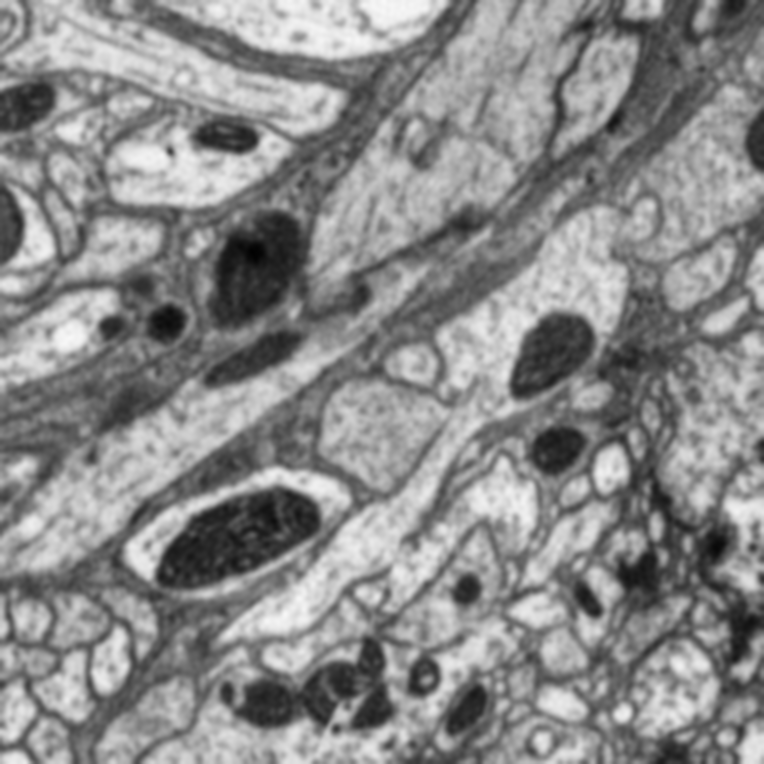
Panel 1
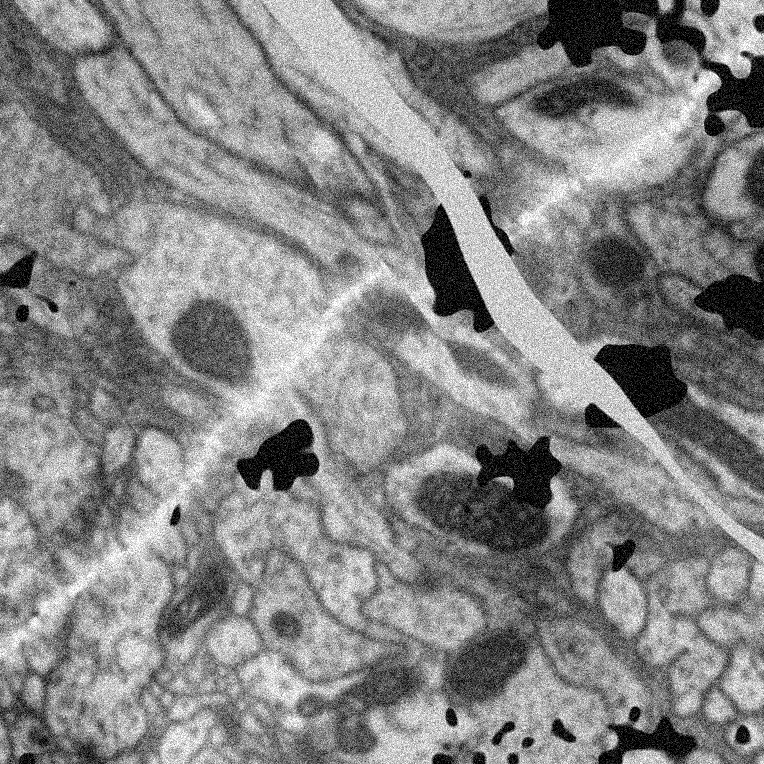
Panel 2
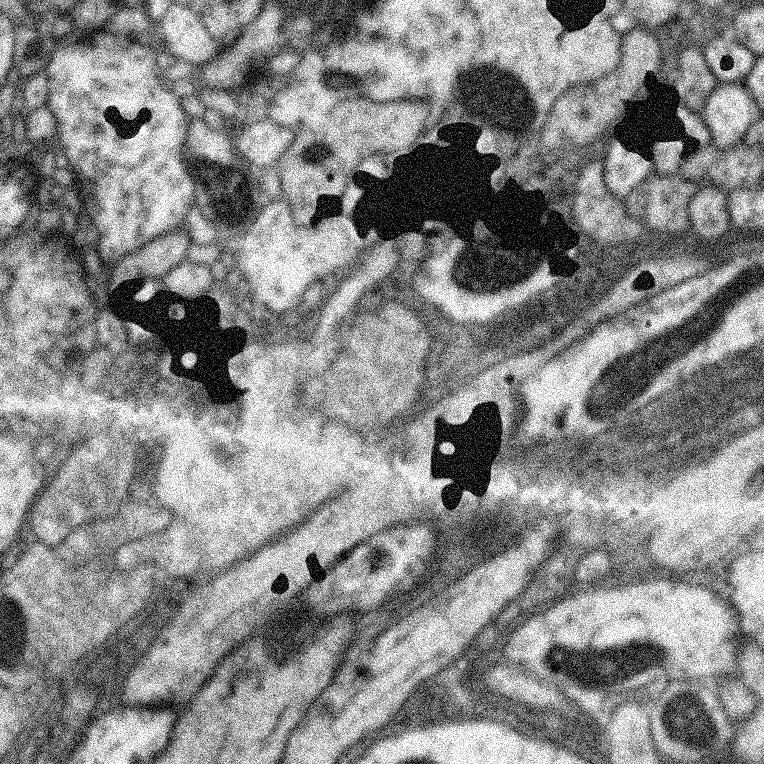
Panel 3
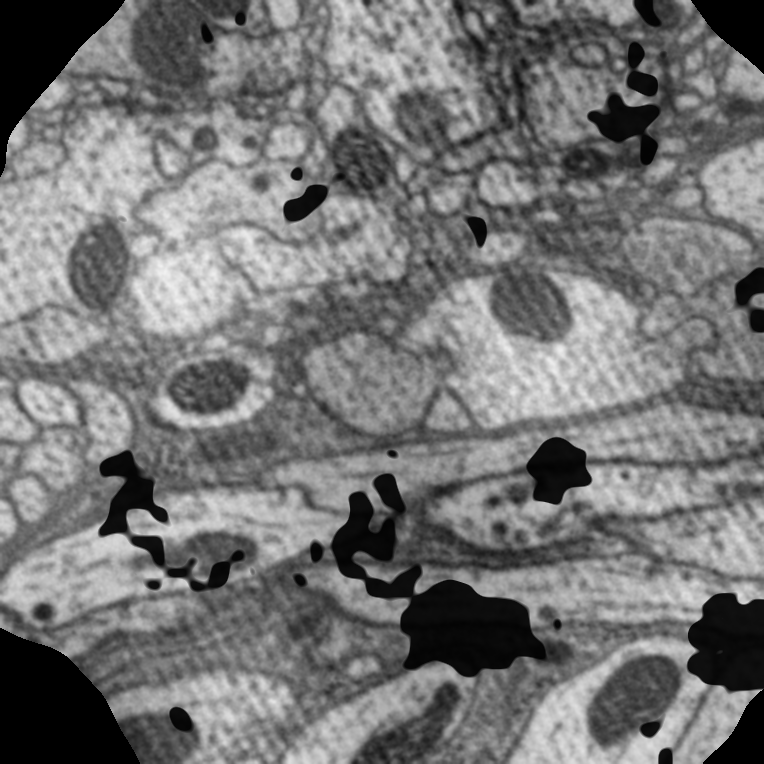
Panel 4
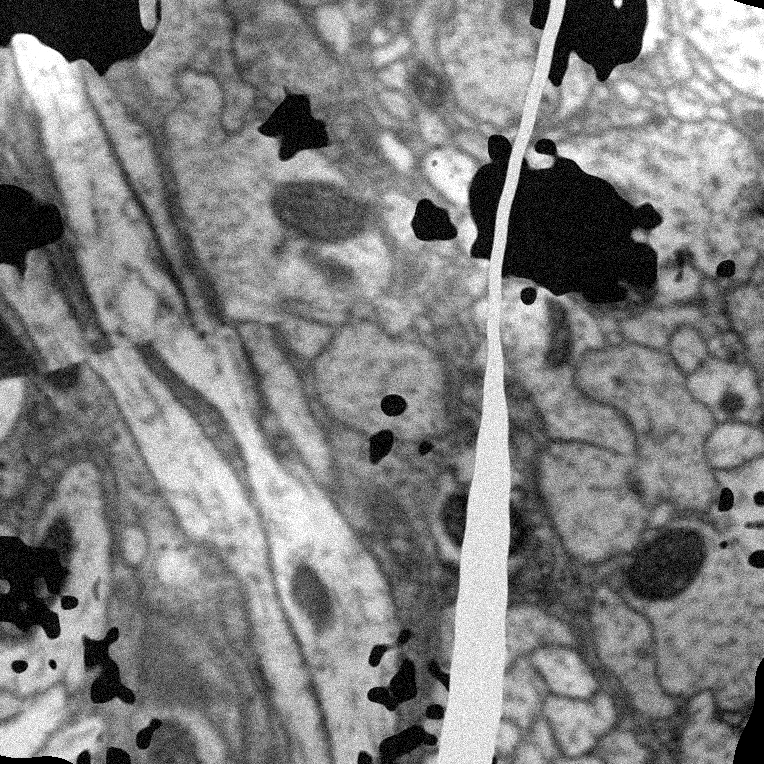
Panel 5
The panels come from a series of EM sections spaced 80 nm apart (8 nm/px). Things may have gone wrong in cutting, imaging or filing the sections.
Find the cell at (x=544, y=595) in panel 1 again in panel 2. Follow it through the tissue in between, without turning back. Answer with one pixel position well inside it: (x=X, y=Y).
(x=232, y=640)

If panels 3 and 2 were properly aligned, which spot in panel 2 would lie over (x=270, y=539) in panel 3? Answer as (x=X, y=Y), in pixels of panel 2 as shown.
(x=238, y=214)

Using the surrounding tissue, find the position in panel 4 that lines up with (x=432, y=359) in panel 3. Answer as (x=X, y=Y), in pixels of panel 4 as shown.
(x=320, y=409)

